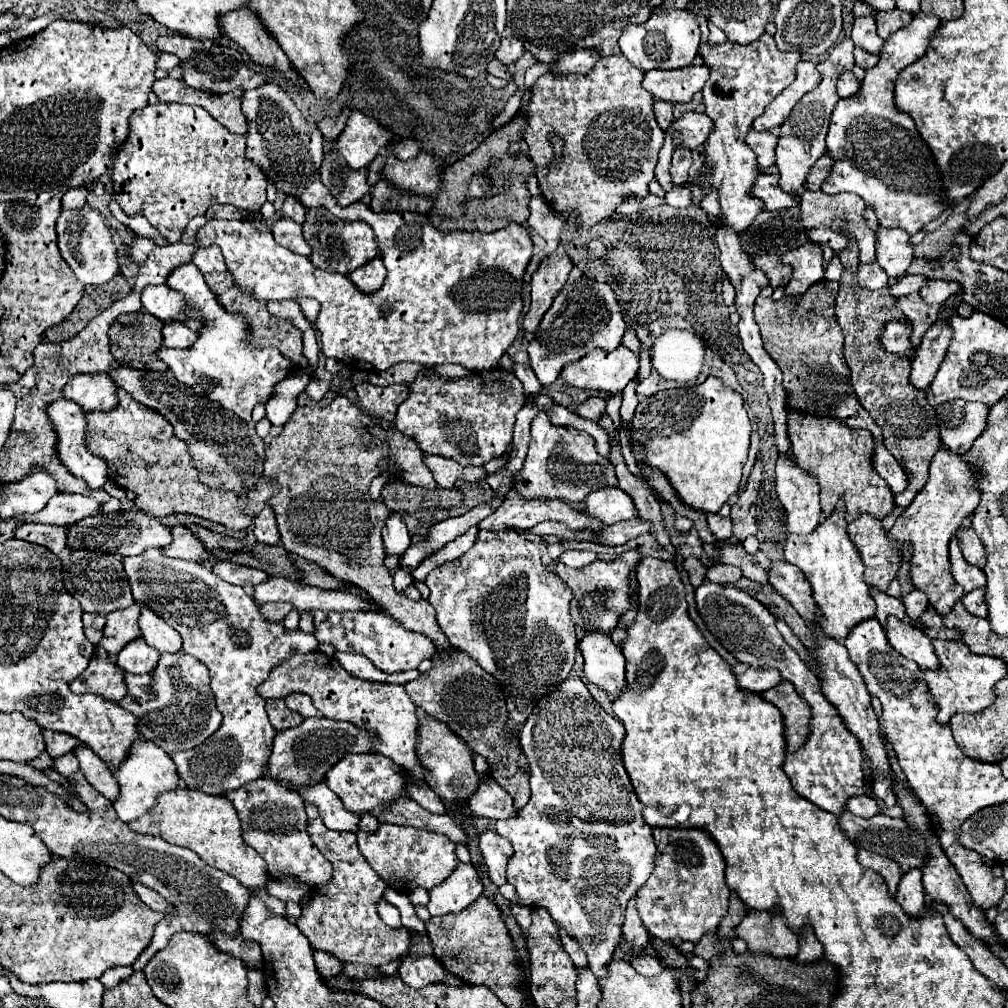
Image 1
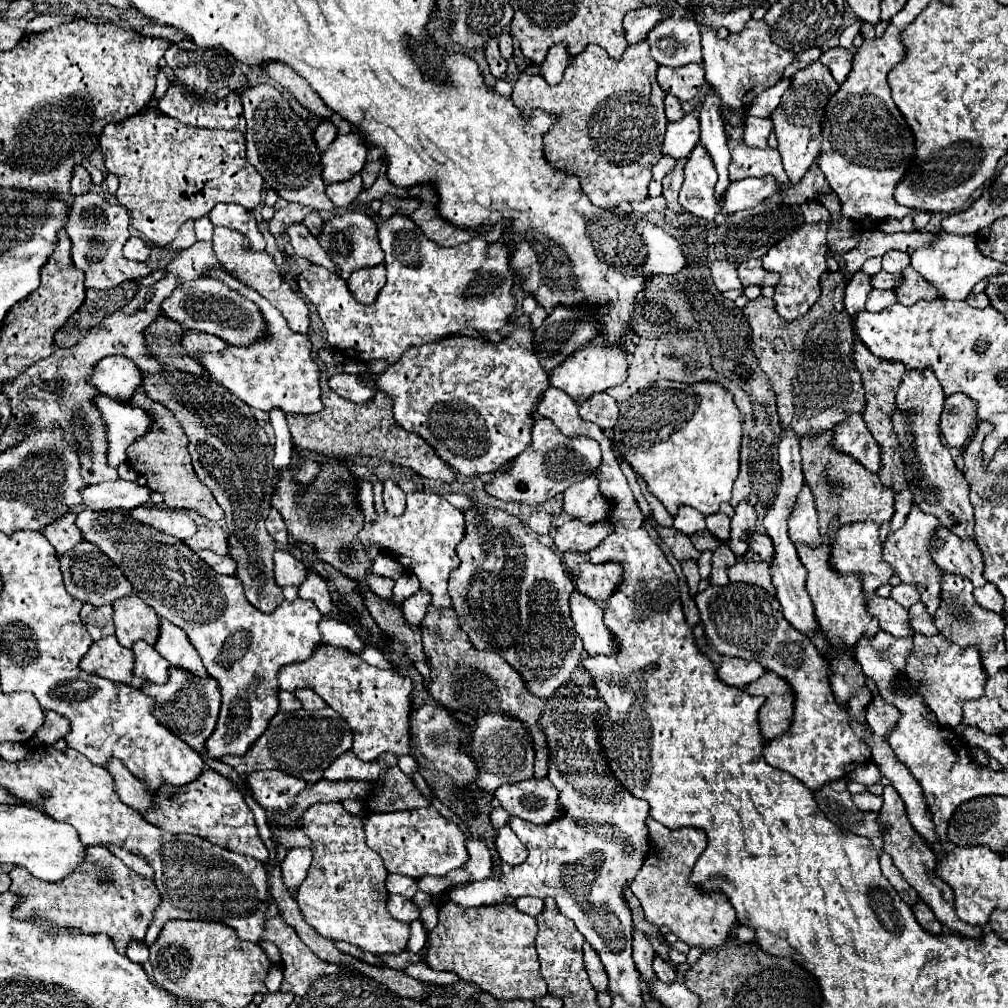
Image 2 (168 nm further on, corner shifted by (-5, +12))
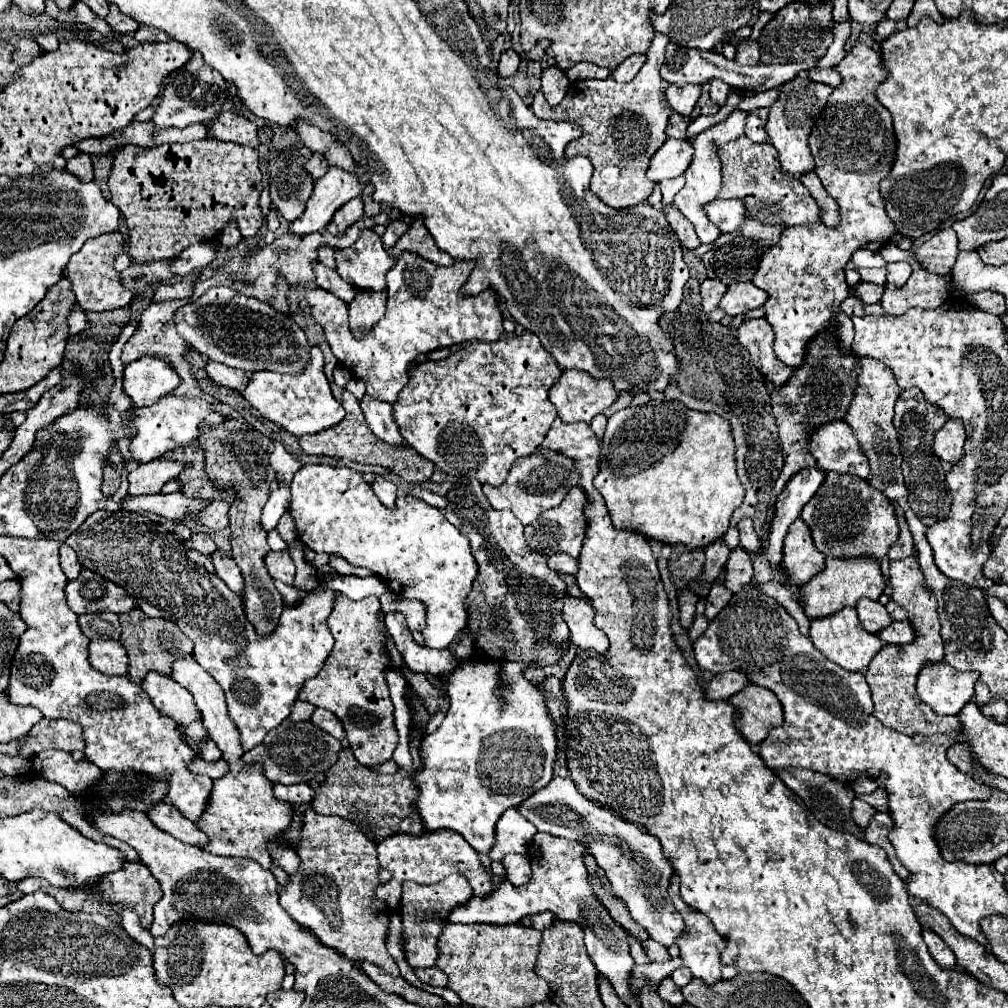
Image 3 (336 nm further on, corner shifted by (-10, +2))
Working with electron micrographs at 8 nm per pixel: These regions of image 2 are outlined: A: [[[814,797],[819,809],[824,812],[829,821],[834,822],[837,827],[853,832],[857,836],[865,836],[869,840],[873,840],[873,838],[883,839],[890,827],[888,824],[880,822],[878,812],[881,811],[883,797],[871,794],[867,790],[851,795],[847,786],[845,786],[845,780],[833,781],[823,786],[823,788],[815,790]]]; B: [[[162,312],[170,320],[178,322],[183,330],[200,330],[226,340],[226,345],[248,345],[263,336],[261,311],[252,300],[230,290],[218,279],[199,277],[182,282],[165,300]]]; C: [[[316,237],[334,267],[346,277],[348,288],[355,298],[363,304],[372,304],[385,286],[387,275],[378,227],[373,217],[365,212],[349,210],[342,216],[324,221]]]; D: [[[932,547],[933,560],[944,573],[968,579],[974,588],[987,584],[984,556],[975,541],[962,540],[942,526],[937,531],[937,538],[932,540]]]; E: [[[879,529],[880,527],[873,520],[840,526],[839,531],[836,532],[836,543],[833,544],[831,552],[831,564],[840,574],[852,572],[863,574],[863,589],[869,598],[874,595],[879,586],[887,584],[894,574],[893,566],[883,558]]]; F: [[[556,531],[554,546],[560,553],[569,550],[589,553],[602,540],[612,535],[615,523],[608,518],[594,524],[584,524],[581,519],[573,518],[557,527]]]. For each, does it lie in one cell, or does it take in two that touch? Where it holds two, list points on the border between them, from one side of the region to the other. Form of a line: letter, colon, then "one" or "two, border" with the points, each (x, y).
A: two, border (852, 795), (850, 797), (852, 801), (860, 809), (877, 812)
B: one
C: two, border (383, 263), (379, 262), (374, 265), (358, 267), (346, 277)
D: one
E: one
F: one

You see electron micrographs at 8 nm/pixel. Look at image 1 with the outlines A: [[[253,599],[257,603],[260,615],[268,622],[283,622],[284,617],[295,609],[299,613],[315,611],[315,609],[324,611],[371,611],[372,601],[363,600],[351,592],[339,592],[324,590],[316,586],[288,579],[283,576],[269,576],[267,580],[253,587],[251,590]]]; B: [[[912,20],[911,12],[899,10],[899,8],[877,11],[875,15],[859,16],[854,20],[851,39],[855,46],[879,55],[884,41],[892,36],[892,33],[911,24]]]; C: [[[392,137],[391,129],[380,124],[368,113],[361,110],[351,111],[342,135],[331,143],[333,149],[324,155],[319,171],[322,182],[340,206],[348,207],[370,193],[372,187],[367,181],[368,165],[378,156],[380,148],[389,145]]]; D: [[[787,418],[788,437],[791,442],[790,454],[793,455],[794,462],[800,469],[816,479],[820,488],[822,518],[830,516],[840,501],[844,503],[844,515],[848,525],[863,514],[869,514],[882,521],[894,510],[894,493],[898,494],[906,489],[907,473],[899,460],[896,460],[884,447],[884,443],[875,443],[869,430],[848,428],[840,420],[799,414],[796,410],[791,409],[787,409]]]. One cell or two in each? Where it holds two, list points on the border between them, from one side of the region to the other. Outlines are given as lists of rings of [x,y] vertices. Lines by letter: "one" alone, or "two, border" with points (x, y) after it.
A: two, border (257, 603), (286, 601), (293, 608)
B: two, border (875, 15), (876, 32), (884, 40)
C: two, border (336, 141), (333, 150), (349, 167), (353, 169), (363, 167), (366, 169)
D: two, border (874, 442), (871, 465), (893, 493)

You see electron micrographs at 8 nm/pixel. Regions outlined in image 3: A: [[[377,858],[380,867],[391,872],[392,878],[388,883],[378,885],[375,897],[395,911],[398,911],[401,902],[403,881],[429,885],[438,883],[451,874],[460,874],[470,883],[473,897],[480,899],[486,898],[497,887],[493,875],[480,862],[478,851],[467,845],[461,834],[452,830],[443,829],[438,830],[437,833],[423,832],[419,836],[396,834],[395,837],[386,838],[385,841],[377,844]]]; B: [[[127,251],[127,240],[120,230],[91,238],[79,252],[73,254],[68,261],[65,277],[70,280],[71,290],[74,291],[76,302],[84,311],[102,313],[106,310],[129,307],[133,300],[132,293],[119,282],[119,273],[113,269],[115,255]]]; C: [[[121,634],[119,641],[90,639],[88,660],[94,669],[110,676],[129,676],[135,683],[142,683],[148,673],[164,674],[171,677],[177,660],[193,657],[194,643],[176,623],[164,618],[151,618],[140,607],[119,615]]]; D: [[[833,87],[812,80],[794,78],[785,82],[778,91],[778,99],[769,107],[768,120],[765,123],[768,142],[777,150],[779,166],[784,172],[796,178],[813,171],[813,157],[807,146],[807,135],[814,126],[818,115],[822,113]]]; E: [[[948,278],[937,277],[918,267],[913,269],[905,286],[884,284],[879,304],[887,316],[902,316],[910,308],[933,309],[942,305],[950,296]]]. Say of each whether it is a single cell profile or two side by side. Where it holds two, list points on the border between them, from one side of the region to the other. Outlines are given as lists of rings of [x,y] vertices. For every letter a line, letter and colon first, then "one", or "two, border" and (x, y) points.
A: one
B: one
C: two, border (119, 640), (126, 654), (126, 668), (129, 675)
D: one
E: one

